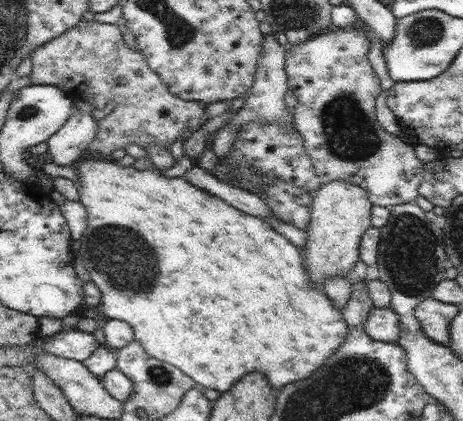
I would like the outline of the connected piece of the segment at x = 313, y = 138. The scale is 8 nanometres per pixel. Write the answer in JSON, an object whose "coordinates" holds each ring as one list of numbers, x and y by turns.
{"coordinates":[[354,23,350,28,336,28,331,31,325,31,323,34,309,39,308,41,293,45,289,50,285,50,285,70,287,73,287,86,290,91,295,93,297,97,297,104,292,111,294,128,300,133,300,137,304,139,304,147,306,153,314,167,316,175,321,180,321,183,328,183,329,181,336,181,337,179,343,179,348,183,353,183,358,187,362,187,362,190,368,192,370,203,372,206,380,205,381,207,391,208,392,206,398,206,402,203,410,203,415,201,419,196,419,186,423,178,424,164,418,157,412,147,412,145,403,141,398,136,388,134,376,120,376,108,374,104,378,95,380,95,382,86,379,77,376,75,372,64,369,62,369,53,371,50,371,43,368,41,368,37,362,27,359,27,358,23]]}

